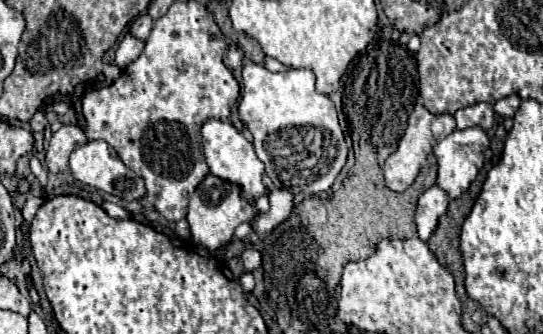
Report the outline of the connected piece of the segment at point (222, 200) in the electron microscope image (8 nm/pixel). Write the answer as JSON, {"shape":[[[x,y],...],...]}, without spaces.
{"shape":[[[208,174],[202,180],[202,184],[196,188],[196,192],[190,196],[186,218],[192,232],[192,242],[214,252],[218,246],[230,242],[234,230],[242,222],[250,222],[256,214],[258,214],[256,206],[242,196],[242,190],[238,188],[238,184],[230,184],[228,180],[218,180],[218,176]]]}

